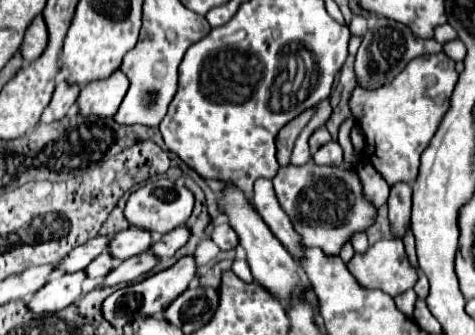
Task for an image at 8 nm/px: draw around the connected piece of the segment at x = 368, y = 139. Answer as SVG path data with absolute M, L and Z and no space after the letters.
M445 53L413 59L389 85L375 91L355 87L349 107L355 121L365 131L365 155L377 173L393 187L395 183L413 183L419 173L419 157L429 147L445 113L457 83L455 61Z

